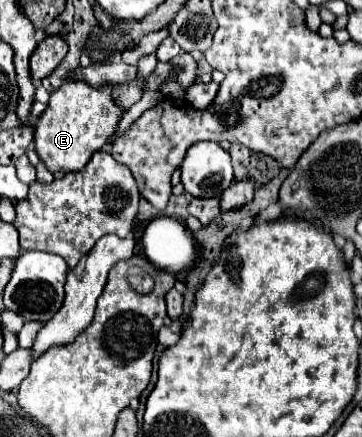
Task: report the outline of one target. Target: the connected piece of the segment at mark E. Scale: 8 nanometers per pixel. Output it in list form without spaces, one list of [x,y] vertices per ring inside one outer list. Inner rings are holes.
[[[72,81],[64,83],[50,95],[46,111],[34,125],[34,141],[40,161],[46,163],[46,167],[52,173],[80,171],[86,167],[86,163],[92,159],[96,151],[108,149],[124,115],[124,109],[116,103],[112,91],[114,85],[92,87],[82,81]]]

